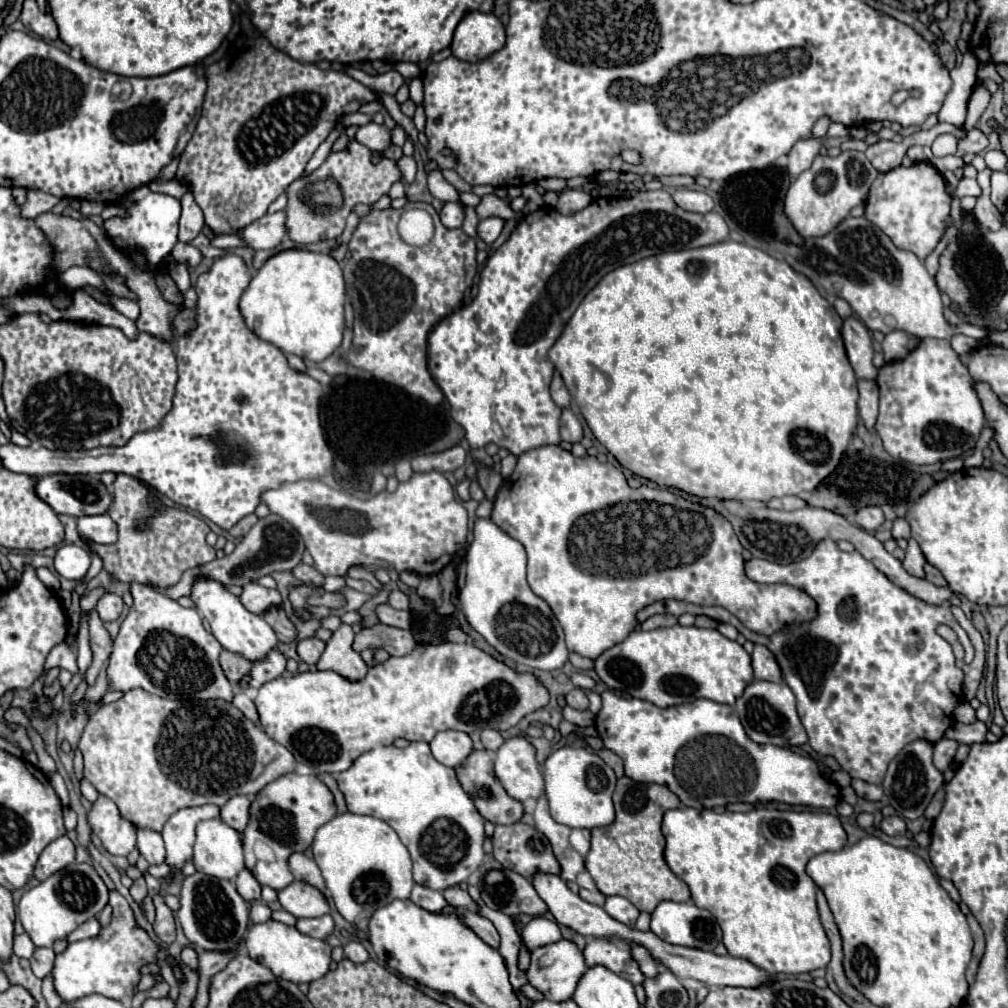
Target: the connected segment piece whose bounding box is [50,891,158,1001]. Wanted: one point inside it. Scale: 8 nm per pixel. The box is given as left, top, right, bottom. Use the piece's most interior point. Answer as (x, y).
(109, 964)

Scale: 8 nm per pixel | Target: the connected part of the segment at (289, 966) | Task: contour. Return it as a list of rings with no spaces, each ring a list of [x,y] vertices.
[[[272,919],[268,923],[248,927],[246,949],[254,961],[270,967],[274,975],[292,983],[310,983],[314,979],[324,977],[330,969],[330,945],[326,941],[302,935],[296,927],[288,927]]]

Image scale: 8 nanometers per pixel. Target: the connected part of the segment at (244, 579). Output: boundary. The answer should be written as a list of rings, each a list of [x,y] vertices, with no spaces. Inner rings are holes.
[[[270,513],[268,517],[258,519],[258,523],[250,529],[250,533],[244,535],[244,539],[236,545],[232,555],[226,555],[226,557],[214,559],[214,561],[206,563],[206,565],[188,569],[182,575],[182,579],[178,581],[178,585],[172,585],[170,589],[158,589],[156,585],[148,585],[148,587],[152,587],[158,593],[164,593],[170,599],[180,599],[180,597],[190,597],[192,583],[198,577],[214,579],[214,581],[220,581],[224,585],[246,585],[250,581],[256,581],[262,575],[270,575],[274,571],[290,571],[290,569],[294,569],[302,561],[302,553],[304,553],[304,541],[298,535],[298,531],[288,521],[284,521],[282,517]],[[270,527],[272,527],[272,535],[270,535]]]

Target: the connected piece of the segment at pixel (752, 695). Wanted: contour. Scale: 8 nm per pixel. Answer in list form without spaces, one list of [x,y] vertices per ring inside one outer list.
[[[754,679],[734,703],[734,709],[748,733],[756,743],[770,743],[778,747],[800,747],[808,741],[806,731],[796,713],[796,697],[786,683],[770,683]]]

